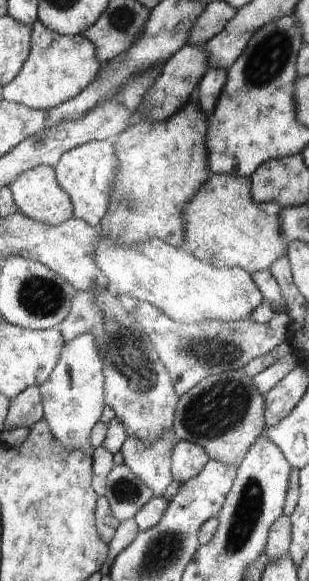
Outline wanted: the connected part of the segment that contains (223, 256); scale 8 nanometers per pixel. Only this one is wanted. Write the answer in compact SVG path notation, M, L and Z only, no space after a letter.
M211 174L207 188L203 188L203 192L195 196L195 204L187 208L187 224L191 224L191 232L187 232L187 246L191 252L195 252L195 256L199 256L199 260L207 260L215 264L215 268L231 268L237 264L239 268L247 268L251 274L268 270L287 253L279 230L279 212L282 212L282 208L275 202L254 201L250 195L250 177Z

